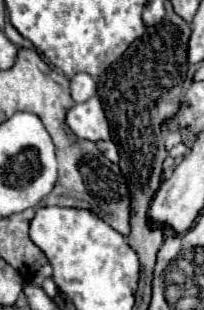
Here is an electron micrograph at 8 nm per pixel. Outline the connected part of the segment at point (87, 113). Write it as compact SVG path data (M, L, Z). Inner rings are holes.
M97 96L89 98L87 102L75 104L67 112L67 124L75 132L75 136L83 138L83 140L99 142L99 140L111 138L107 118L103 114L103 106Z

